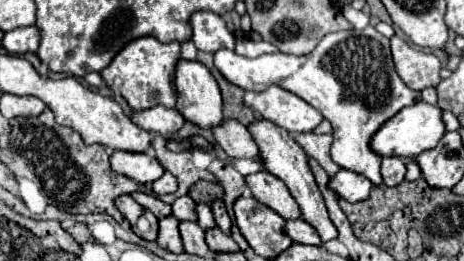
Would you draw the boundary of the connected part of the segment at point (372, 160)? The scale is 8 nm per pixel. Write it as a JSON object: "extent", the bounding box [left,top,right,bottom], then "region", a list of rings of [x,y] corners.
{"extent":[215,25,421,187],"region":[[[371,25],[363,31],[337,31],[325,35],[309,55],[271,53],[247,59],[235,51],[219,49],[215,53],[215,67],[229,83],[245,91],[265,91],[269,85],[279,85],[313,105],[333,125],[333,161],[341,169],[367,177],[375,187],[381,185],[383,179],[379,173],[381,157],[369,149],[373,133],[387,119],[403,107],[417,103],[421,97],[399,79],[393,67],[389,39]]]}

